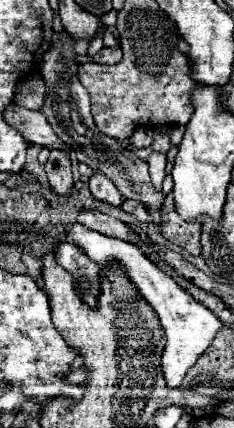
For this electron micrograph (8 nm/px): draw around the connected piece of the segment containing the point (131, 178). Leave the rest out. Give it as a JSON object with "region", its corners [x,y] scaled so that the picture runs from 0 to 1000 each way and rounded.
{"region":[[[274,70],[222,75],[222,103],[205,121],[188,126],[179,136],[188,145],[171,154],[179,182],[197,192],[197,234],[179,243],[179,266],[205,276],[205,290],[222,290],[222,304],[239,308],[239,318],[256,318],[274,336],[325,350],[333,379],[359,379],[385,393],[444,402],[470,421],[487,421],[487,430],[504,435],[530,463],[564,463],[564,467],[632,477],[658,500],[658,523],[684,523],[684,481],[701,472],[701,453],[650,439],[650,425],[632,411],[632,379],[598,374],[564,350],[521,346],[504,327],[444,318],[393,280],[385,224],[325,178],[342,150],[325,145],[333,126],[316,121],[316,98],[325,93],[308,93],[308,84],[291,84],[291,75]]]}

